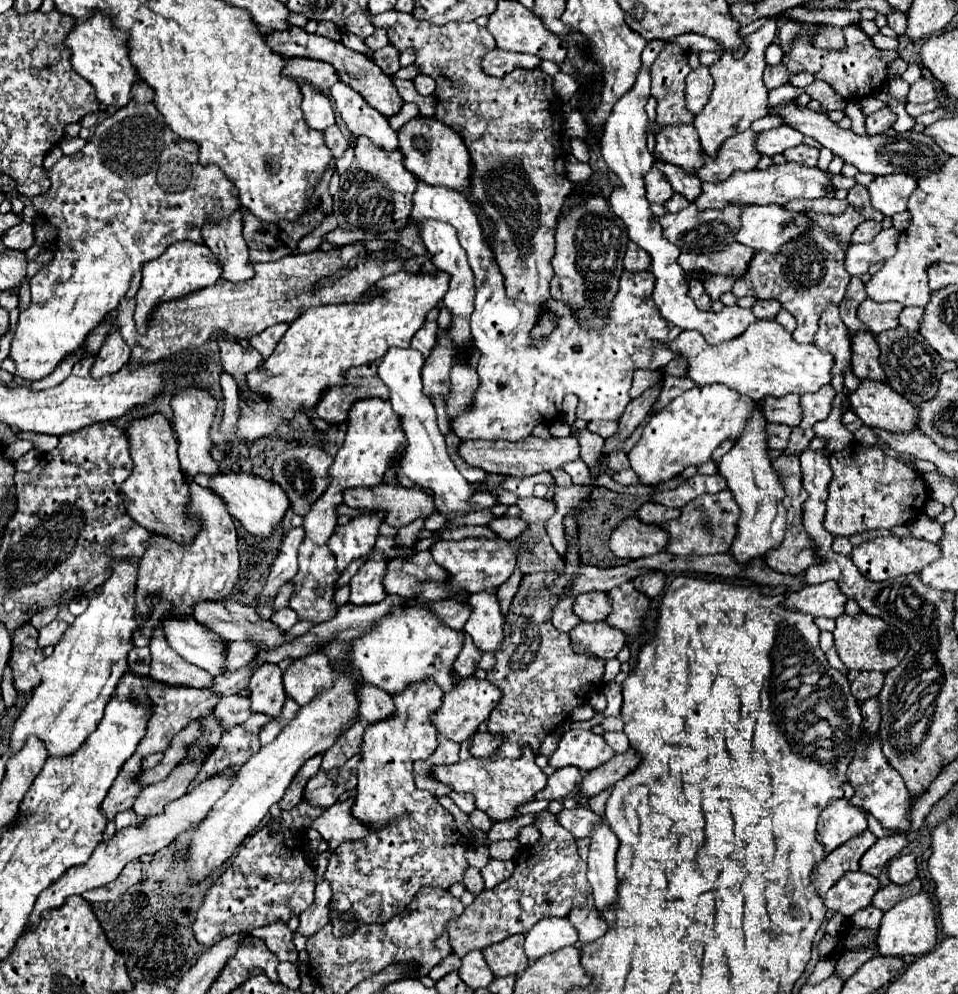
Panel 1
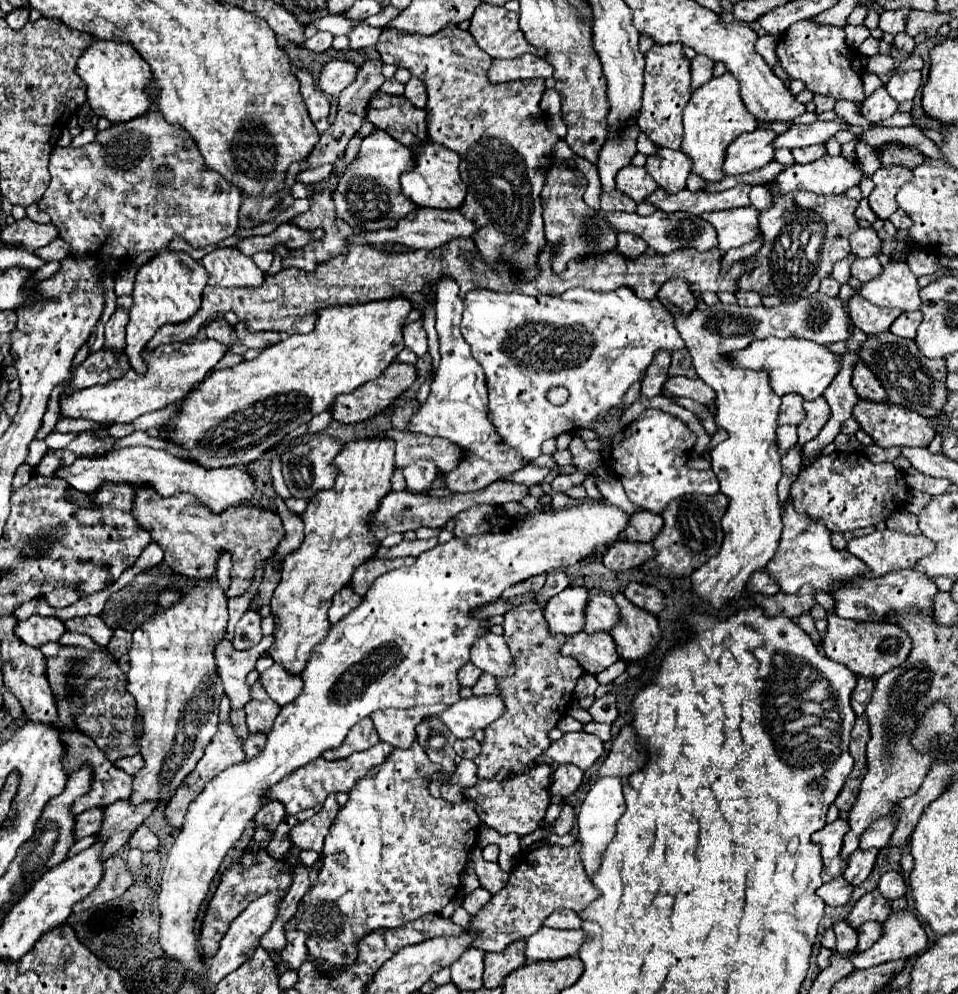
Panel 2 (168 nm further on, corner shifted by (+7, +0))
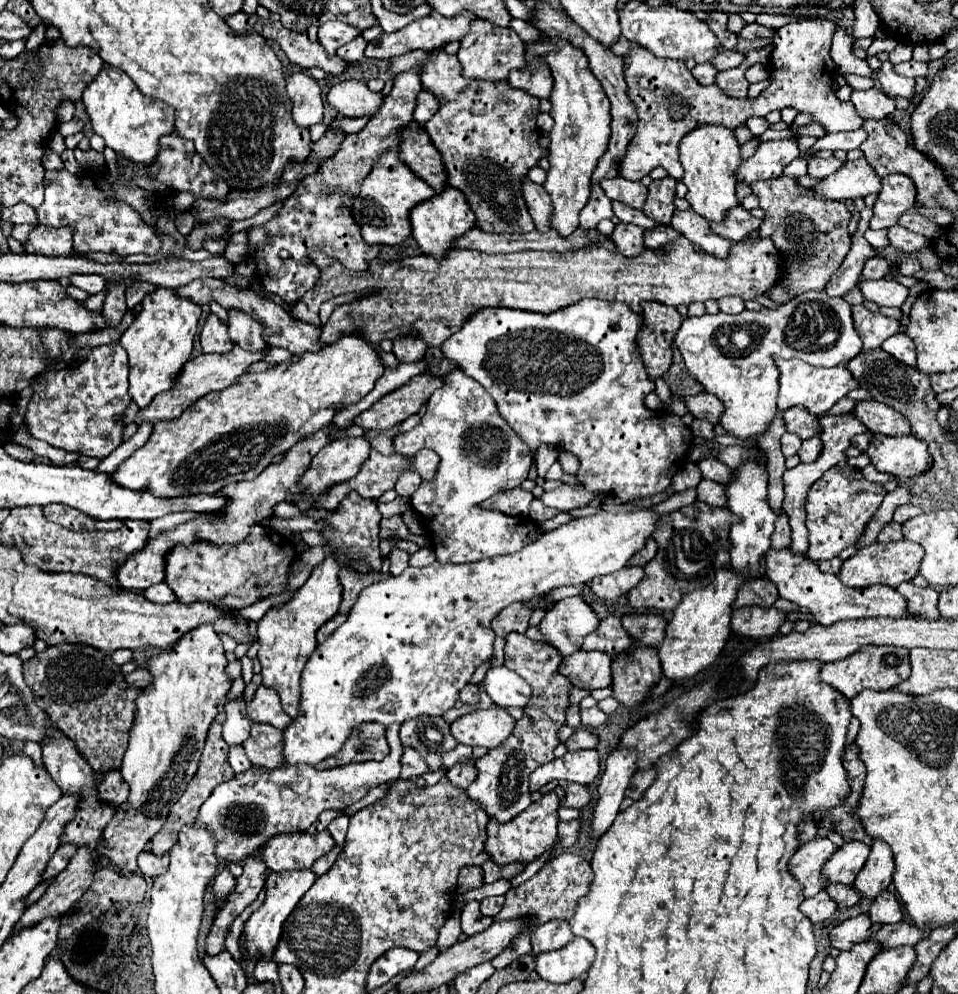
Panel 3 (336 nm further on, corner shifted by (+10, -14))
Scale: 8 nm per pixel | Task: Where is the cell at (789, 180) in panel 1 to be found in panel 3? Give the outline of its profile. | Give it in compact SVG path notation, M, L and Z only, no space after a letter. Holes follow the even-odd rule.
M861 157L857 161L847 161L841 169L821 179L811 189L817 199L847 201L847 199L857 199L857 197L867 197L871 193L879 193L881 179L869 167L865 157Z

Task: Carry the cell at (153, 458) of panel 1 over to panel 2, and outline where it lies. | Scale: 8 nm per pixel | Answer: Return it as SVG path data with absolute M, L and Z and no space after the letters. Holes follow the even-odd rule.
M150 487L136 489L136 499L134 499L134 517L136 521L152 535L152 539L162 547L164 551L164 561L174 573L180 573L190 579L208 579L216 577L216 561L220 559L220 553L226 551L232 555L232 573L230 573L230 587L226 591L228 597L240 597L252 583L256 567L272 557L284 539L284 527L282 521L276 513L262 511L254 505L238 505L232 509L226 509L226 513L212 513L206 505L202 505L194 495L188 493L176 493L172 497L160 497L156 495Z

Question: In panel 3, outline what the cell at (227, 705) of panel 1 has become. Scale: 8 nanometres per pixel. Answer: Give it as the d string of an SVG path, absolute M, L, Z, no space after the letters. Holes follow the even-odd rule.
M233 745L229 749L229 763L231 763L231 767L233 767L235 773L241 773L241 771L245 771L245 769L251 767L251 763L249 763L249 759L247 759L247 755L245 755L245 751L243 751L241 745Z

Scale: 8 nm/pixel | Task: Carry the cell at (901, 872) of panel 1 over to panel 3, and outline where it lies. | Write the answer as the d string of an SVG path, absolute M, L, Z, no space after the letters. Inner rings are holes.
M889 891L879 893L869 909L869 917L873 919L873 923L881 923L881 925L899 923L903 919L903 913L901 913L901 905L897 897Z

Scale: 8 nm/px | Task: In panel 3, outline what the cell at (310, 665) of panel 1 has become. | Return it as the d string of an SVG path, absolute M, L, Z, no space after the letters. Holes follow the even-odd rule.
M259 685L255 697L251 699L251 703L247 705L249 717L251 721L259 721L259 723L271 723L277 729L285 729L293 719L283 711L279 695L273 687L265 687Z

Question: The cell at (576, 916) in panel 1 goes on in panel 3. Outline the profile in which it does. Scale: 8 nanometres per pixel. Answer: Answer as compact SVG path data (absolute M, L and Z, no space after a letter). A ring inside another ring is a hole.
M549 921L533 933L533 955L563 949L569 941L573 941L569 923L567 921Z

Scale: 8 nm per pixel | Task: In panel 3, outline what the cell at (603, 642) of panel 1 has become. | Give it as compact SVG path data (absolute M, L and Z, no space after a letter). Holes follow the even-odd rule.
M577 651L563 657L559 671L579 689L601 689L611 685L611 659L601 651Z

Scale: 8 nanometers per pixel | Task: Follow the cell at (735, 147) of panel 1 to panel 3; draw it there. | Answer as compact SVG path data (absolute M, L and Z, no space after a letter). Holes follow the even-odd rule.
M781 139L781 141L765 141L757 147L755 155L745 159L735 177L747 185L755 181L767 181L779 177L795 157L799 155L797 139Z

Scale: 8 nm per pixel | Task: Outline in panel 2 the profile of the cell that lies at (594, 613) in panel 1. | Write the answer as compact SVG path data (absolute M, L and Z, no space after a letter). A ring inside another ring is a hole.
M602 593L602 595L594 595L588 601L584 633L610 631L618 621L620 621L620 607L614 603L612 595Z

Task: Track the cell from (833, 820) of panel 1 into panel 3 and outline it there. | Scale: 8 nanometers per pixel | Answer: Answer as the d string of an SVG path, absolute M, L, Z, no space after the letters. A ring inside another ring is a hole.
M817 835L807 841L805 847L799 847L799 851L789 859L789 871L793 871L801 881L807 897L815 897L829 887L829 881L823 875L823 865L831 859L833 851L837 851L837 845L827 837Z

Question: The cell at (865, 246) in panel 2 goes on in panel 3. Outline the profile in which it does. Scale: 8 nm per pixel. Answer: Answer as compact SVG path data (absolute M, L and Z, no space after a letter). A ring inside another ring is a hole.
M873 257L873 259L867 259L865 265L863 265L863 279L883 279L889 271L889 263L881 257Z

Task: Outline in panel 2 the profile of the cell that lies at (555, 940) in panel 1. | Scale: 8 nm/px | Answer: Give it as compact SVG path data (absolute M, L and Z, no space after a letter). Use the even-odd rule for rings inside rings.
M542 927L526 939L526 959L530 961L556 961L578 955L578 949L586 941L584 931L562 931Z

